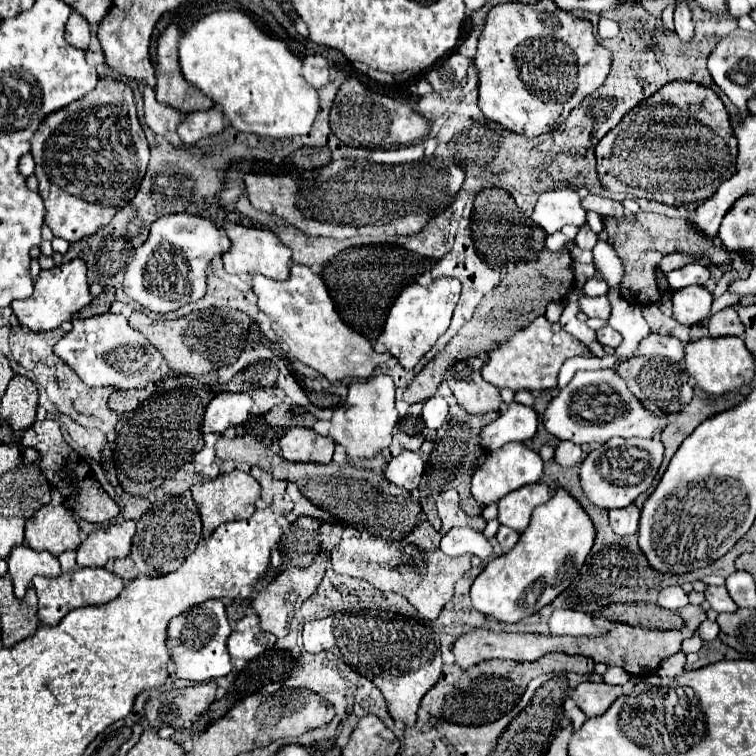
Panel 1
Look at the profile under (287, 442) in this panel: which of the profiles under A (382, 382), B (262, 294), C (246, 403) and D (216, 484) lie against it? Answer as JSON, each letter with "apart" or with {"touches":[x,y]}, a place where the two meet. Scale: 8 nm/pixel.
{"A":{"touches":[332,439]},"B":"apart","C":"apart","D":"apart"}

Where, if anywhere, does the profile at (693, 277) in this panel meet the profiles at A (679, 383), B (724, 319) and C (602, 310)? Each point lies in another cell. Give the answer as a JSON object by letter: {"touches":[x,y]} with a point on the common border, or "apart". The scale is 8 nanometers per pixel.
{"A":"apart","B":"apart","C":"apart"}

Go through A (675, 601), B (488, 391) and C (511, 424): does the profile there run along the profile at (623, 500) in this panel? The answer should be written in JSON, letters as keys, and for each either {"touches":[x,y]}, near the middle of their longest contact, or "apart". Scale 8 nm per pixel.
{"A":"apart","B":"apart","C":"apart"}

